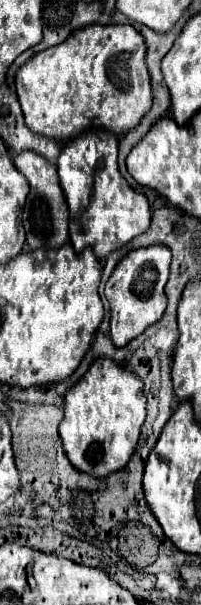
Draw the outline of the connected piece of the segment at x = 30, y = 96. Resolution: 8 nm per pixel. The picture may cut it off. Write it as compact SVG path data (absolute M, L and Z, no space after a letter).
M86 25L64 43L36 53L16 73L16 91L22 105L26 127L32 133L50 139L76 139L92 129L106 129L114 135L140 125L142 117L152 107L152 87L146 67L146 45L142 35L132 25Z

